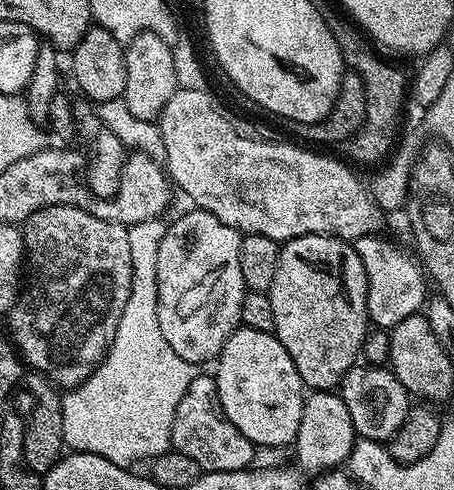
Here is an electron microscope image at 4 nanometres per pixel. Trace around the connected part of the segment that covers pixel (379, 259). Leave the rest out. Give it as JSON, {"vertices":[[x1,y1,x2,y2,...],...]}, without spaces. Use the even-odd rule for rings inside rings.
{"vertices":[[382,235,357,237,352,242,356,255,360,255,360,263,364,263,364,275,368,279,368,303,366,315,371,326,382,331,396,327,396,323,404,323,408,315,419,312,428,300,428,277,402,249,397,249]]}

